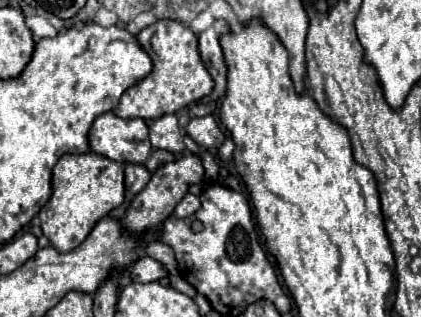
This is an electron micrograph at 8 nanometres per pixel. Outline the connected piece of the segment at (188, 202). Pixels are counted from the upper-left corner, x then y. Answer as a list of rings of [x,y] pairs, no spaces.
[[[185,194],[183,200],[175,206],[173,216],[175,216],[175,218],[187,218],[187,216],[195,214],[195,210],[199,210],[199,206],[201,206],[201,202],[199,202],[197,196],[193,196],[193,194]]]

